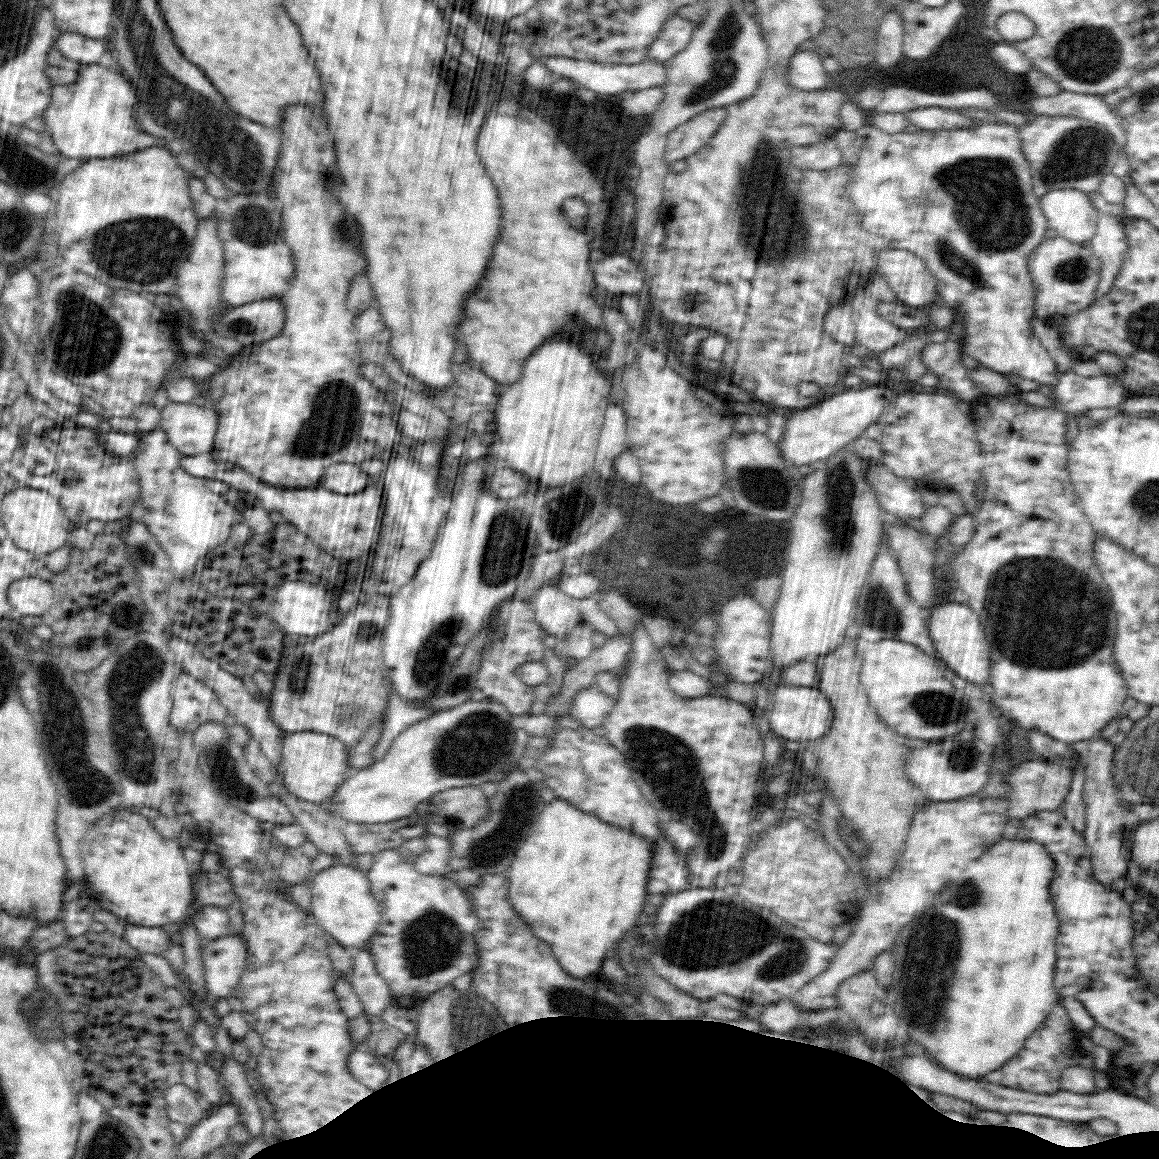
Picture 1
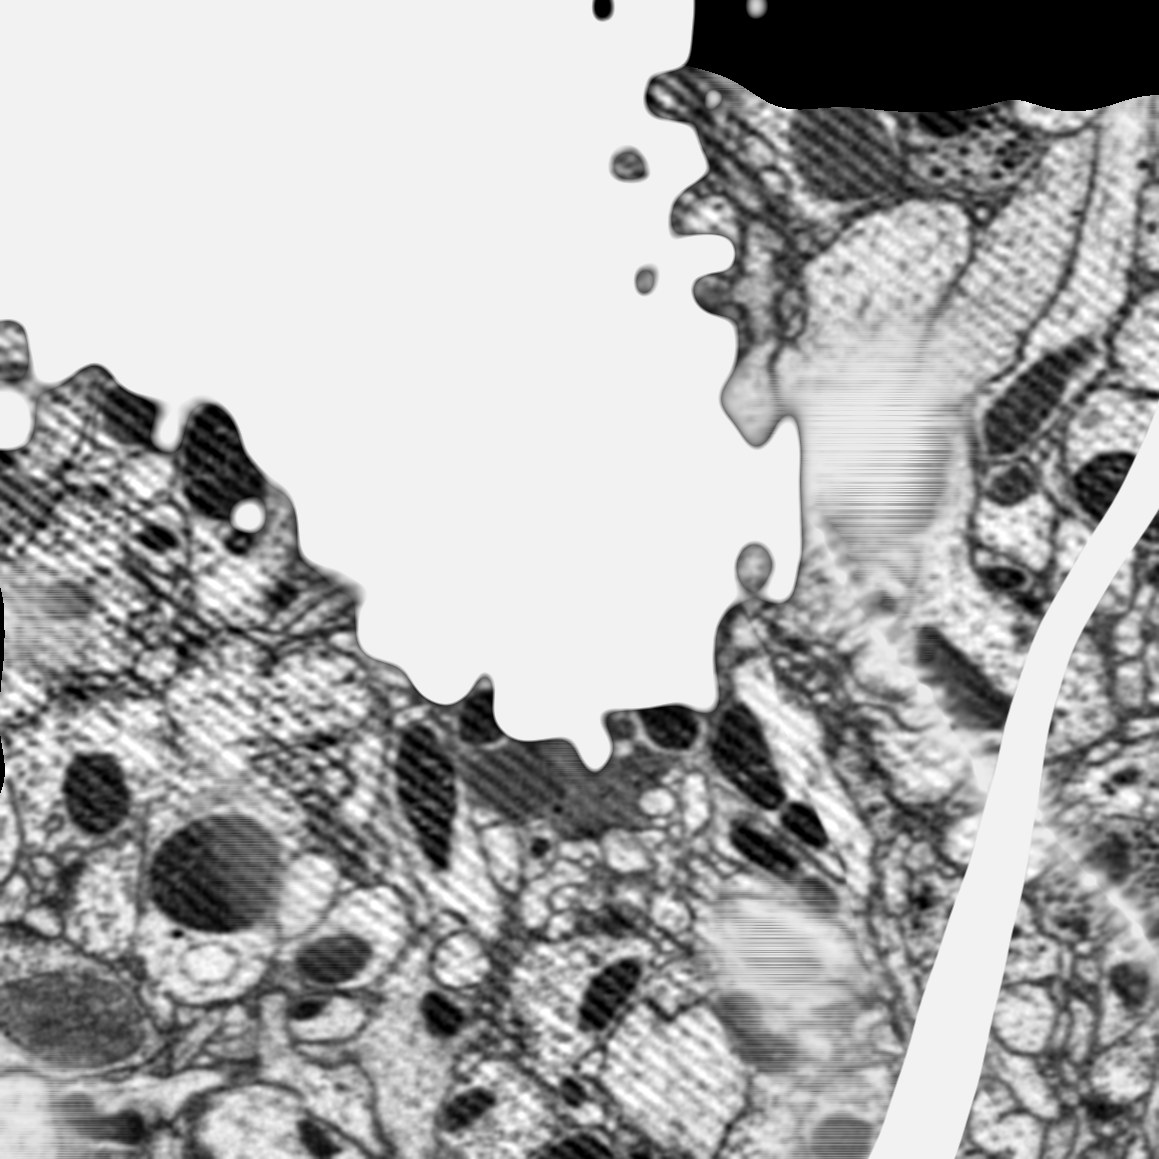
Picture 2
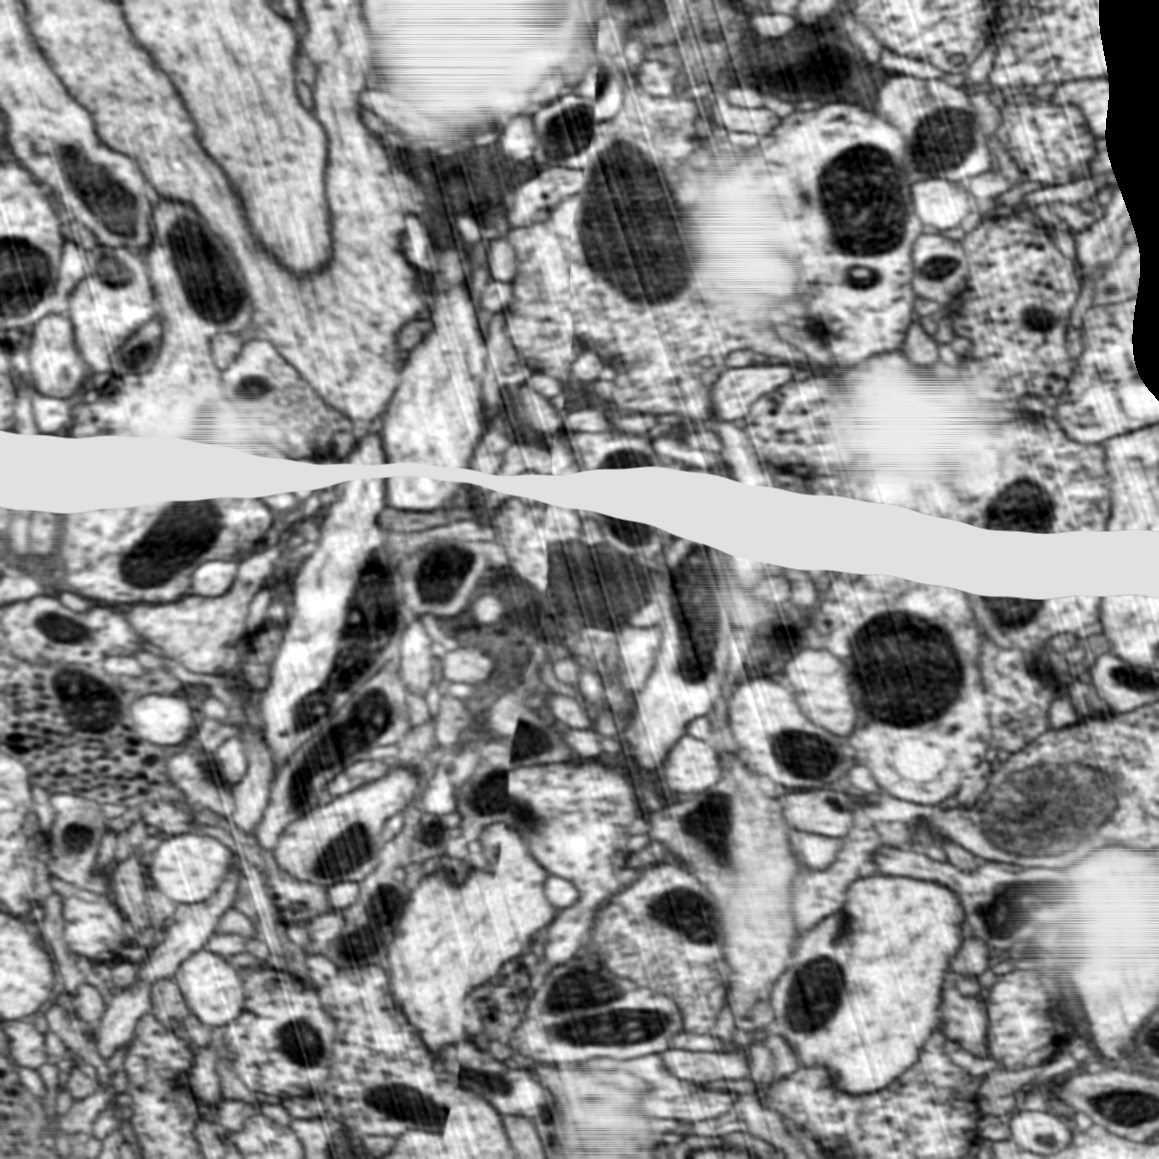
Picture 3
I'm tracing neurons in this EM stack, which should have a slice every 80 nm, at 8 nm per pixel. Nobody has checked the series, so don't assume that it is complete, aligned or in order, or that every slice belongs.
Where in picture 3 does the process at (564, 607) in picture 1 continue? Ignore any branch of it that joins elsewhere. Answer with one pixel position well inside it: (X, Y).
(416, 659)

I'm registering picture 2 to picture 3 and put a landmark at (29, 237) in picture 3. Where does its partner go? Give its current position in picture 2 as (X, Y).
(1088, 453)

